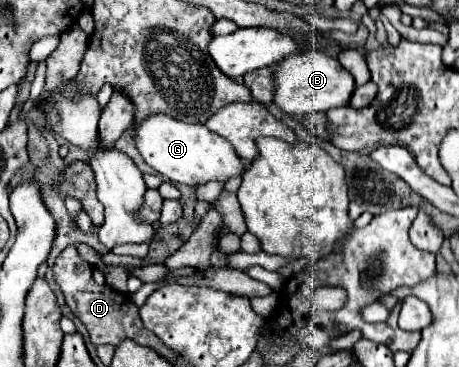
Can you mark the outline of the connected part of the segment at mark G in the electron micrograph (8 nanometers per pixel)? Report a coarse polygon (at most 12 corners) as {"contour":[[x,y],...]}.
{"contour":[[169,115],[137,123],[145,163],[173,183],[227,183],[245,165],[225,137]]}

